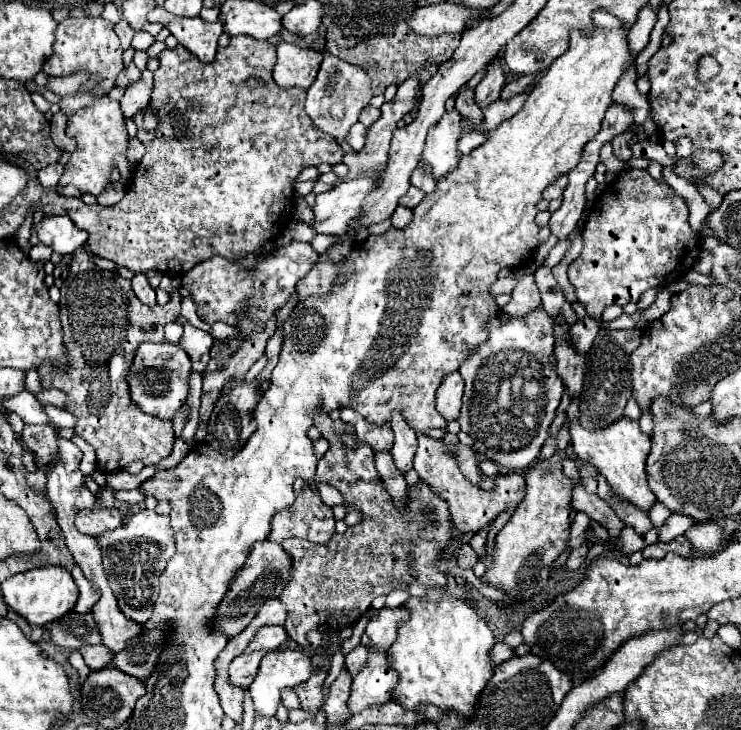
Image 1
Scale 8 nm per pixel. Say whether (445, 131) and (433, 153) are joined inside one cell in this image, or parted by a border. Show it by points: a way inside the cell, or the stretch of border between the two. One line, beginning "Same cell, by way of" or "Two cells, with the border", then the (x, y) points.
Same cell, by way of (441, 142)

